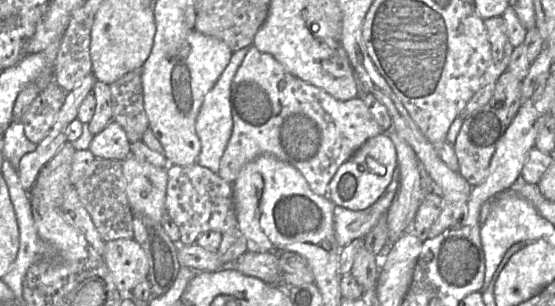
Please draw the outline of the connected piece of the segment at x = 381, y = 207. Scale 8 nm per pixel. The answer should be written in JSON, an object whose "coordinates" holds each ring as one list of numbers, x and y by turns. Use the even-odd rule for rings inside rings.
{"coordinates":[[398,167,383,194,367,209,353,211,334,206,334,231,341,250,355,239,363,239,389,210,398,190]]}

